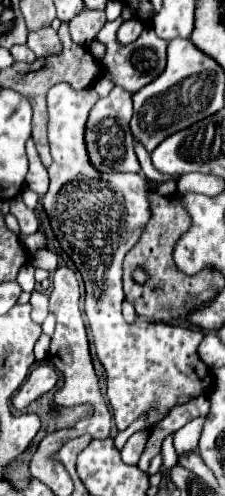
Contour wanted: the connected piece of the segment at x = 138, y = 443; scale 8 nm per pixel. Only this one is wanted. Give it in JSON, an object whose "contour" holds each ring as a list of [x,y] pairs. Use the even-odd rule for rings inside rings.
{"contour":[[[138,431],[138,433],[134,433],[134,435],[126,441],[126,445],[124,445],[124,449],[122,449],[122,461],[124,461],[126,465],[136,465],[136,463],[138,463],[140,455],[142,455],[142,449],[144,449],[144,445],[146,445],[146,439],[148,439],[148,435],[142,433],[142,431]]]}

